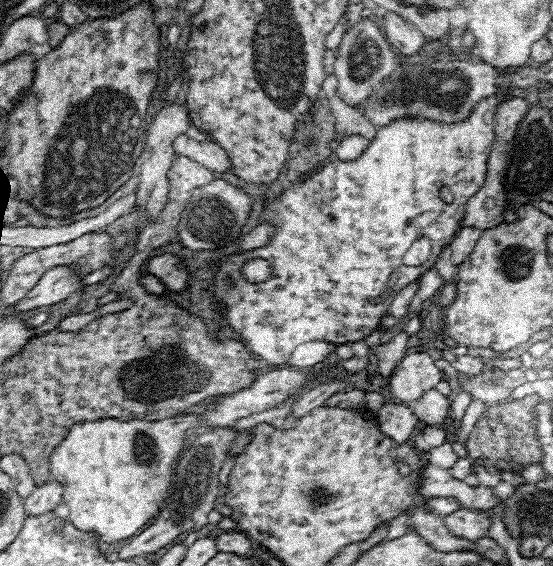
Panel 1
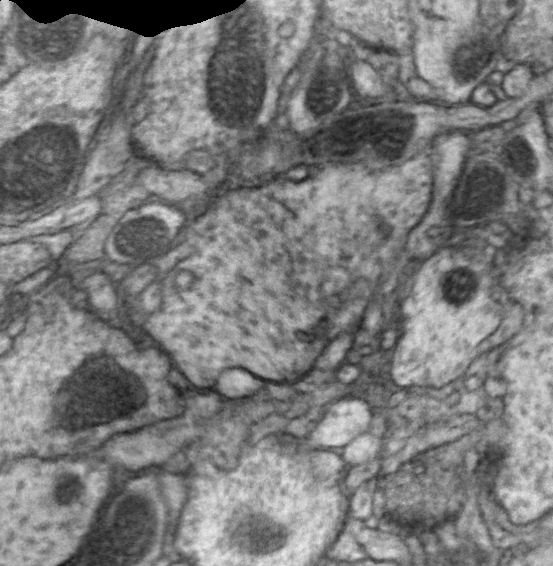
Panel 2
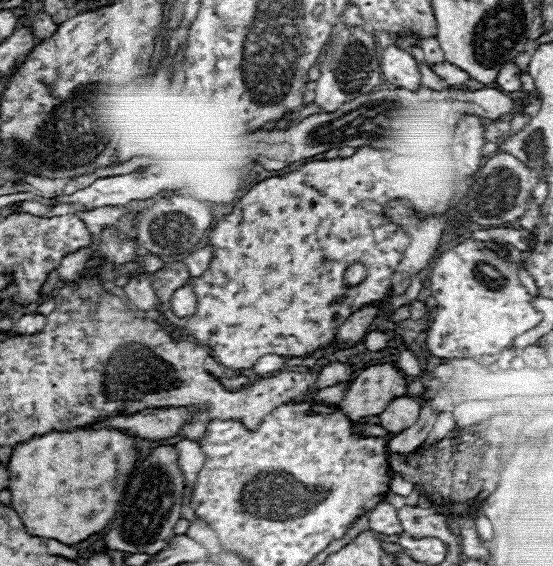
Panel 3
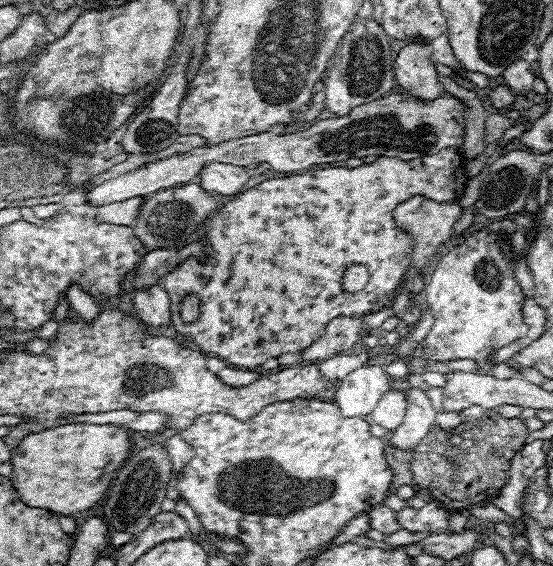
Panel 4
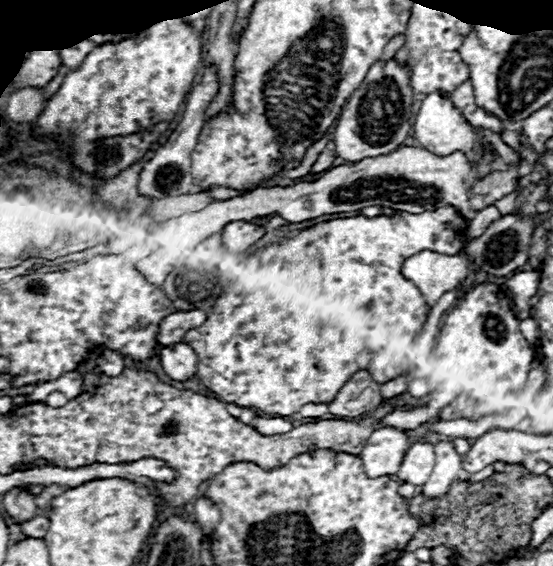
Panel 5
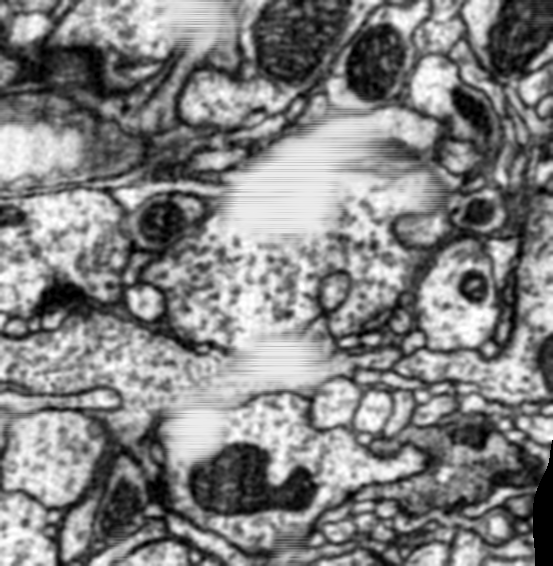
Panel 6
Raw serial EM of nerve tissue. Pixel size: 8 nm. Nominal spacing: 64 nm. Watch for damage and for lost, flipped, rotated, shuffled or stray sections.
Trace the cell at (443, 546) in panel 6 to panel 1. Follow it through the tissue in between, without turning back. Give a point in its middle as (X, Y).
(471, 524)

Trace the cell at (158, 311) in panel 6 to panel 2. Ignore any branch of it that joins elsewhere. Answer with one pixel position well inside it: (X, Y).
(101, 293)

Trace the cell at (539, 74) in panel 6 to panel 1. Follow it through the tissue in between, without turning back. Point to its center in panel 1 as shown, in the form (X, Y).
(542, 51)

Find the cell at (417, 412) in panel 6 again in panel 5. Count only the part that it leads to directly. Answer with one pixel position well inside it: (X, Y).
(512, 447)

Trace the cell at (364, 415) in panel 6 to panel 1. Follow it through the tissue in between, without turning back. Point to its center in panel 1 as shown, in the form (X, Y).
(433, 409)

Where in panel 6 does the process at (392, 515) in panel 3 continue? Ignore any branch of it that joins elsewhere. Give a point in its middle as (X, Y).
(342, 531)

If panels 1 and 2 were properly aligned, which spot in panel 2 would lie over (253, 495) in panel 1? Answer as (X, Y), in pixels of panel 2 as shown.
(205, 542)

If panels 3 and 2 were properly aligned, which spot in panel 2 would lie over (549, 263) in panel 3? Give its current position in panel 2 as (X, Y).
(521, 260)

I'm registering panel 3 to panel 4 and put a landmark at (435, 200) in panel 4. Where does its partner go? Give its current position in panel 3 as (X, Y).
(421, 201)

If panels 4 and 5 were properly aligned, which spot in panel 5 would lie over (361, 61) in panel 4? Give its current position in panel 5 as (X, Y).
(374, 114)

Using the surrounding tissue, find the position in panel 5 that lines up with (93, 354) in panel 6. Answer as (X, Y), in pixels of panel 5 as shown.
(135, 421)

